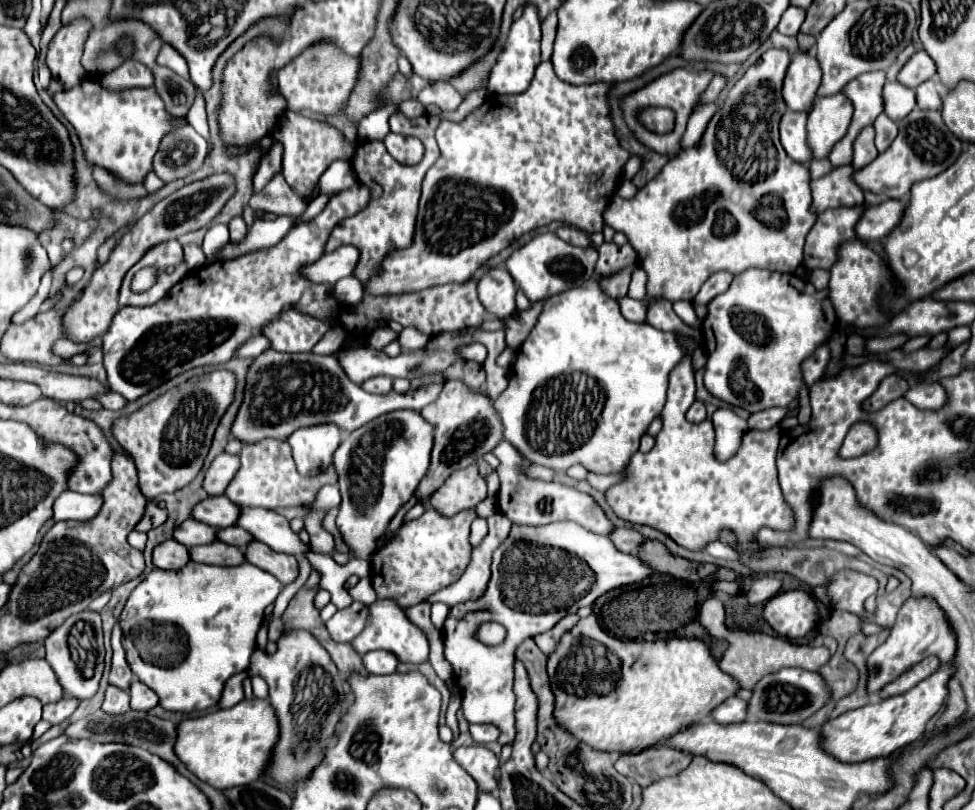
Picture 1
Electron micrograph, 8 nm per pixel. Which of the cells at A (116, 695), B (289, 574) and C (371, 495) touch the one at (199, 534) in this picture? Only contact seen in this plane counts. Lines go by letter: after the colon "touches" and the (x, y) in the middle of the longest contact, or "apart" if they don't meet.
A: apart
B: apart
C: apart

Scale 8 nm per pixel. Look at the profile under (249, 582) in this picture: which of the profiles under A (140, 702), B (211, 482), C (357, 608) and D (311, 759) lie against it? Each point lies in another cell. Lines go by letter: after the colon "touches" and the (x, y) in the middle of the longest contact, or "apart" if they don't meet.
A: touches (149, 687)
B: apart
C: apart
D: touches (250, 658)

